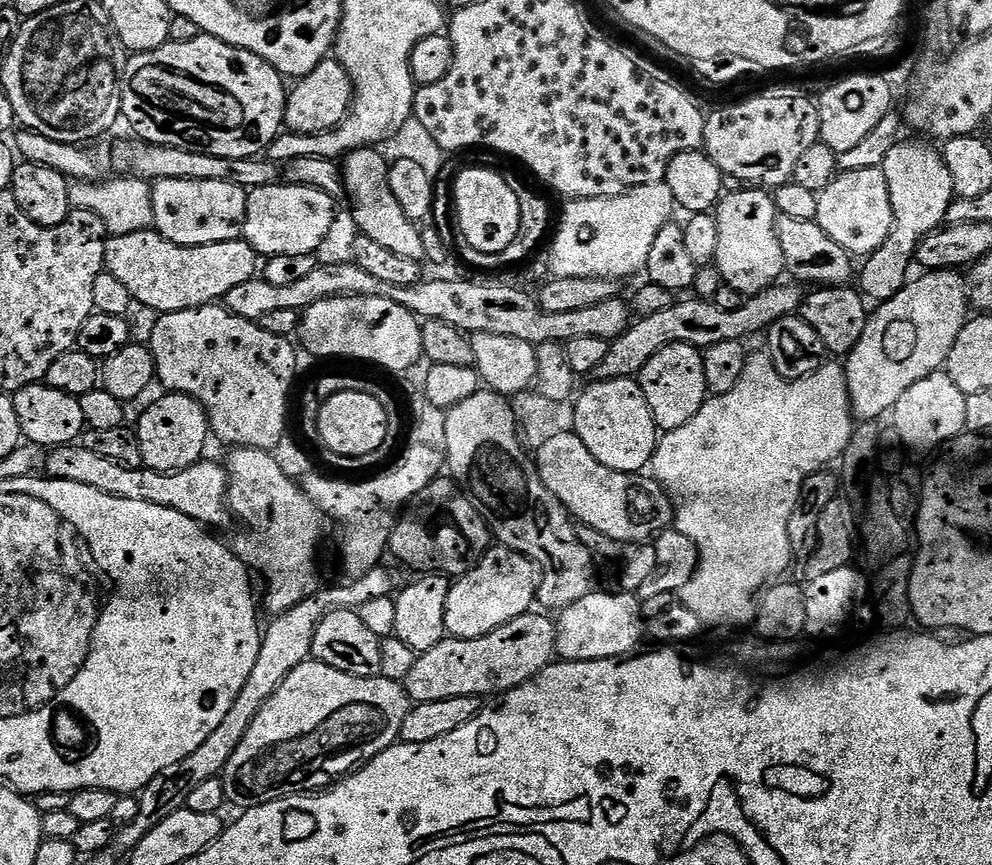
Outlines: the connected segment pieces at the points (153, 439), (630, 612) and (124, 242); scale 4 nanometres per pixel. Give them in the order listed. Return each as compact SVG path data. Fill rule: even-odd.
M180 392L164 394L161 400L154 401L141 414L140 424L137 423L135 429L142 446L144 467L159 472L177 472L199 464L205 455L204 447L210 441L208 415L204 413L204 407L192 396L183 396Z
M593 590L586 598L580 598L574 606L559 613L555 626L556 654L561 661L605 660L626 656L635 653L641 647L640 639L646 636L641 601L631 592L616 590Z
M149 230L109 235L104 266L106 271L114 274L114 278L118 278L118 282L122 282L122 286L126 286L126 290L130 290L137 305L145 304L156 314L163 314L204 308L207 304L223 301L234 286L242 286L242 282L250 282L257 275L258 253L243 238L187 248L170 242L155 230Z

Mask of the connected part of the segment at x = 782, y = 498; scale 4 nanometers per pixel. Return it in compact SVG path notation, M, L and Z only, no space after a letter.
M753 351L746 362L746 370L742 370L742 378L738 378L738 382L734 385L734 390L730 390L730 394L712 396L705 400L702 410L698 410L698 414L694 414L694 418L690 418L690 422L686 422L686 426L678 426L678 430L663 433L657 439L656 453L652 455L650 465L651 475L664 487L665 492L674 501L675 531L680 532L686 538L690 538L690 542L696 544L696 549L700 551L701 558L694 578L690 580L686 587L680 589L678 595L680 601L686 606L690 606L690 610L694 610L694 614L698 614L701 622L705 625L751 625L755 621L758 597L763 593L764 589L771 588L773 584L777 583L783 577L780 575L792 564L794 545L790 542L790 514L794 514L794 506L798 506L798 498L802 494L802 486L806 482L806 478L810 478L810 474L815 472L825 471L829 466L832 466L835 460L837 463L843 457L853 431L852 403L850 402L843 363L829 362L823 364L814 374L803 376L797 380L788 380L778 374L774 362L768 355L763 351Z

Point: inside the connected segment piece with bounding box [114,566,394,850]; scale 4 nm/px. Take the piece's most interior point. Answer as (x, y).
(286, 642)

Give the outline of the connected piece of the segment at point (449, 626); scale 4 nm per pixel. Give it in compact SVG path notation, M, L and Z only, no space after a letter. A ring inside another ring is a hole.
M503 546L489 547L481 560L449 587L444 631L458 640L482 638L523 616L537 603L538 565Z

